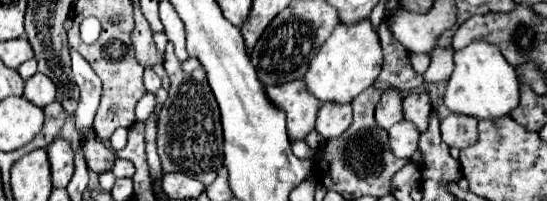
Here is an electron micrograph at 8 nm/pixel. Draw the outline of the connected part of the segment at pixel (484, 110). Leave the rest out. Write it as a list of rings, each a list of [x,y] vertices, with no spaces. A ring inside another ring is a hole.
[[[472,43],[454,53],[454,73],[448,79],[448,87],[444,93],[444,105],[458,115],[468,115],[476,119],[496,121],[500,117],[510,115],[520,103],[520,83],[514,67],[502,57],[496,45],[488,43]]]

